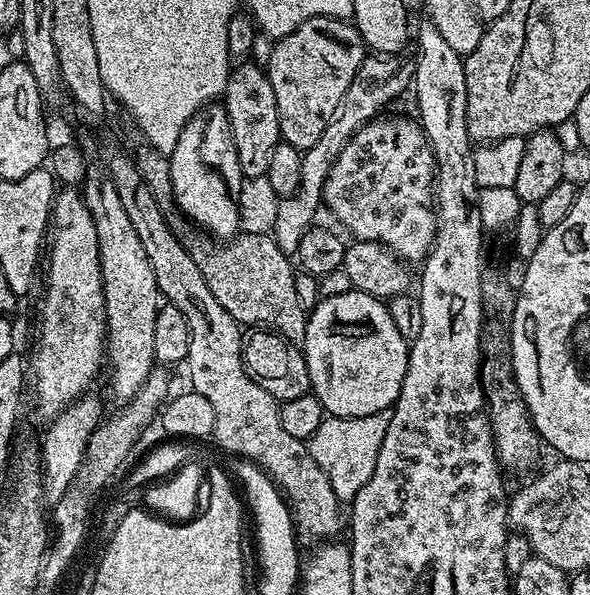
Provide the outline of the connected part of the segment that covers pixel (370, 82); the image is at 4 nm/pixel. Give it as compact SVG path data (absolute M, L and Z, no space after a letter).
M370 54L362 61L360 70L356 70L356 78L352 78L351 85L344 94L340 106L336 106L336 114L328 126L324 126L324 134L320 134L320 142L316 146L305 149L302 155L302 184L292 196L279 199L272 235L280 250L287 254L297 253L300 238L315 223L314 215L318 207L323 207L322 191L324 182L328 182L330 167L336 162L340 150L355 132L363 128L369 120L387 111L386 104L390 104L402 91L411 87L414 78L414 66L402 54Z

